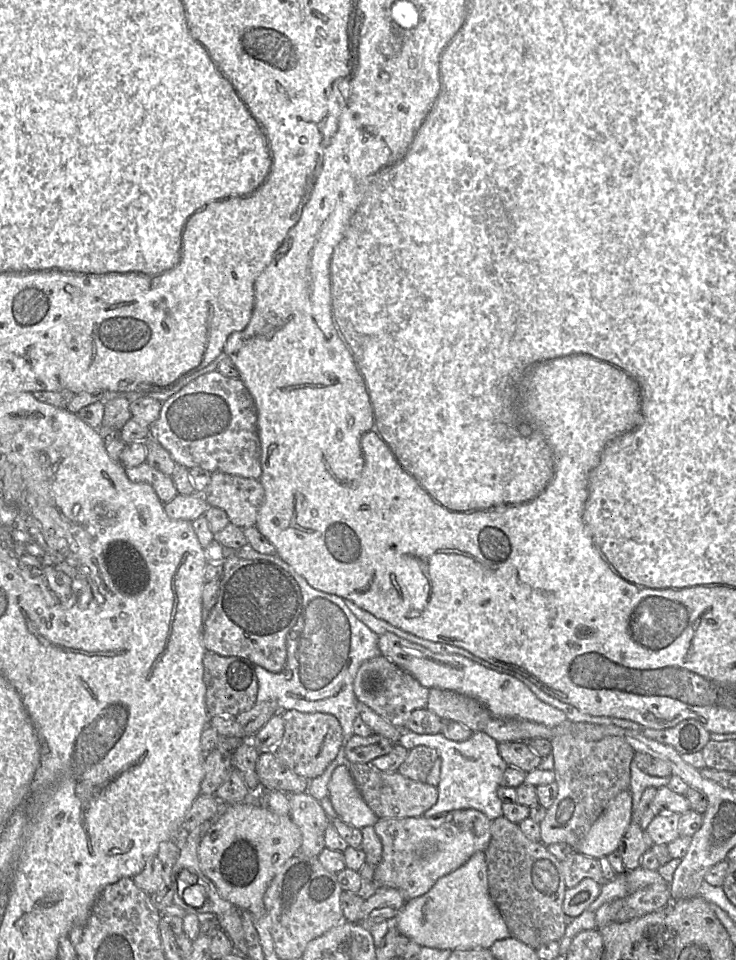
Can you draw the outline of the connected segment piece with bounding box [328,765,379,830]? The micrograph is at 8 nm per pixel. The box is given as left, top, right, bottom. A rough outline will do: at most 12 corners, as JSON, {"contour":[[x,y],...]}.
{"contour":[[348,765],[333,771],[328,798],[354,828],[379,819],[363,799]]}

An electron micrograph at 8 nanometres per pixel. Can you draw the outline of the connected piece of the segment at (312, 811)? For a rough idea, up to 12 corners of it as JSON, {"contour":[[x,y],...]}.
{"contour":[[308,792],[289,794],[290,817],[299,827],[297,854],[317,857],[332,823]]}

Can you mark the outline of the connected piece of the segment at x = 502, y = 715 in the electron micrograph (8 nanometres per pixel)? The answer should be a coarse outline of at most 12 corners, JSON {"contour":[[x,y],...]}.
{"contour":[[385,633],[381,655],[498,719],[555,727],[563,711],[514,676]]}

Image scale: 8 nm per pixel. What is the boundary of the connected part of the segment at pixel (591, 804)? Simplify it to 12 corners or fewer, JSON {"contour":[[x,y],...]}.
{"contour":[[622,737],[551,740],[558,793],[541,843],[575,846],[629,790]]}

